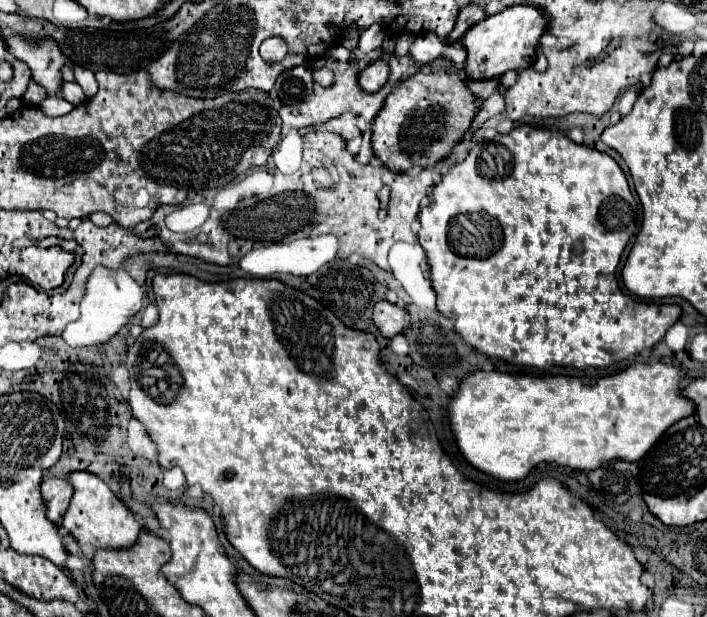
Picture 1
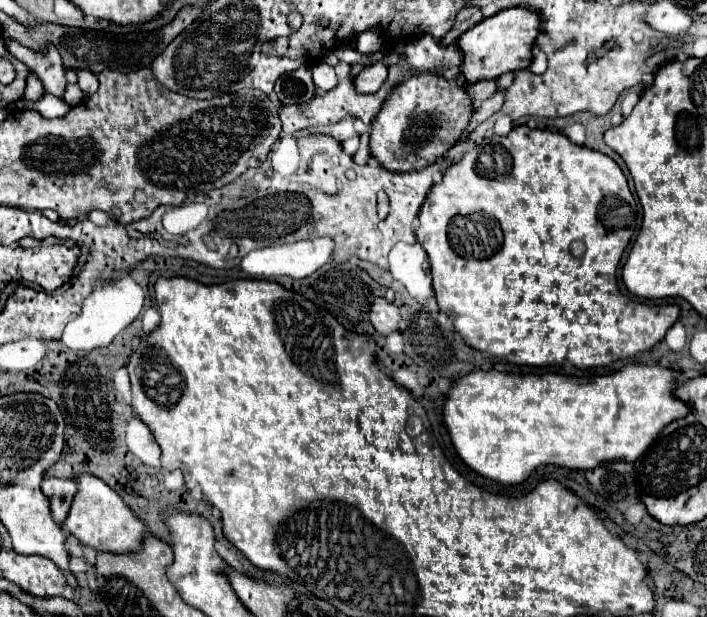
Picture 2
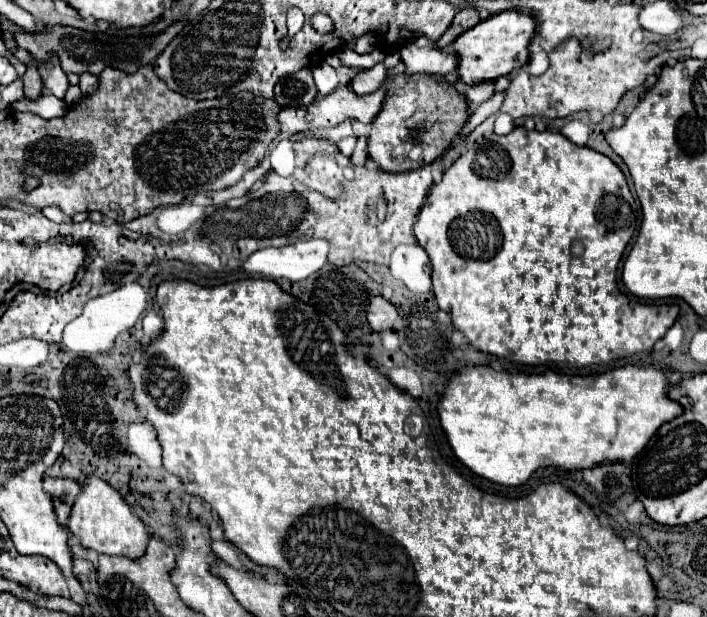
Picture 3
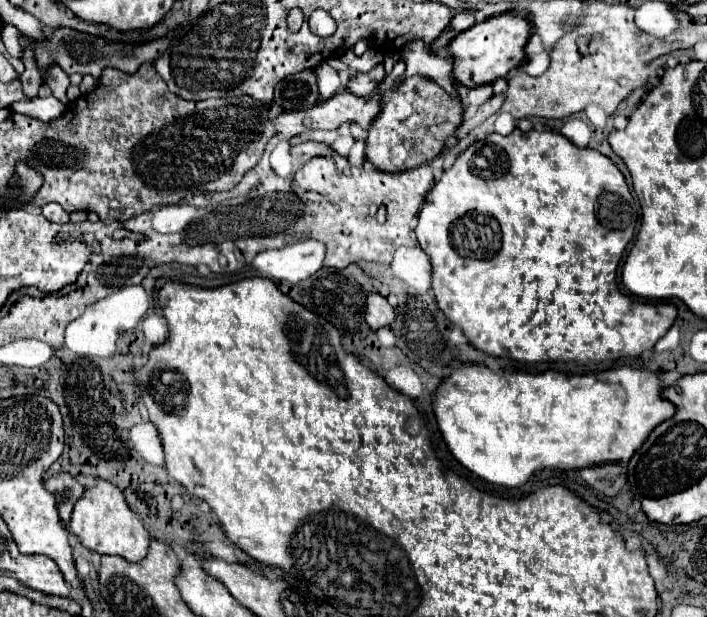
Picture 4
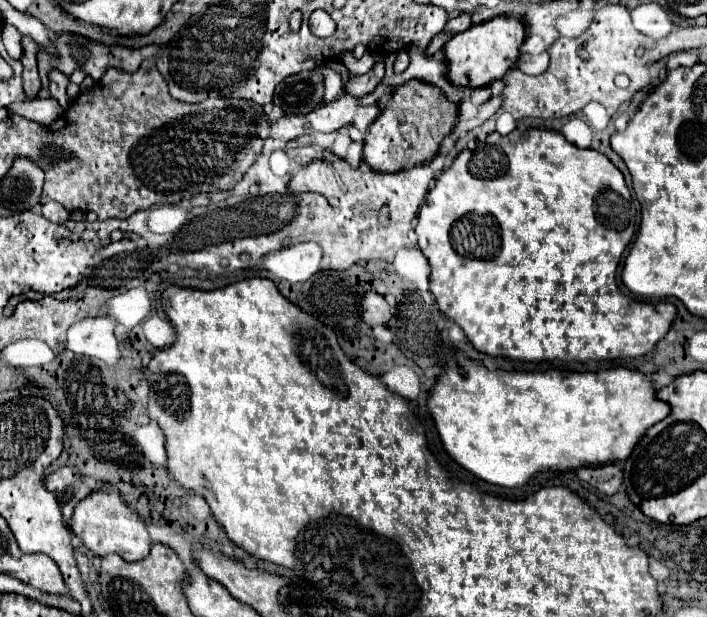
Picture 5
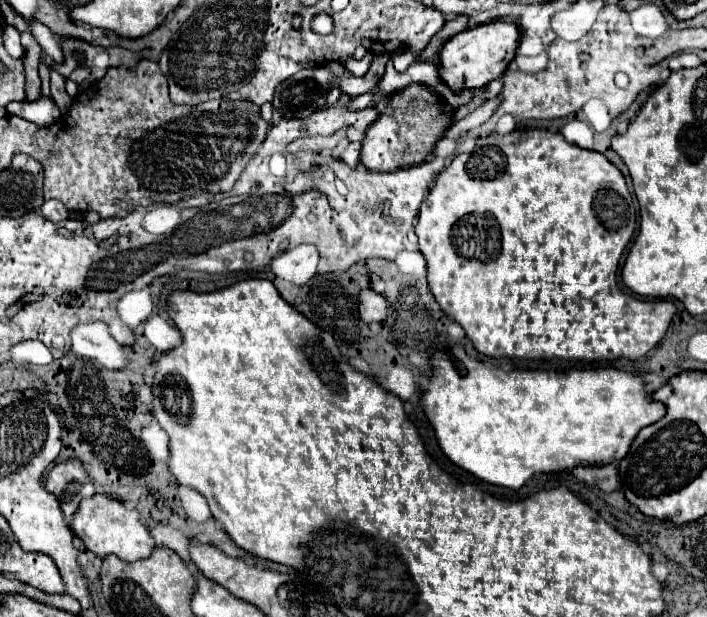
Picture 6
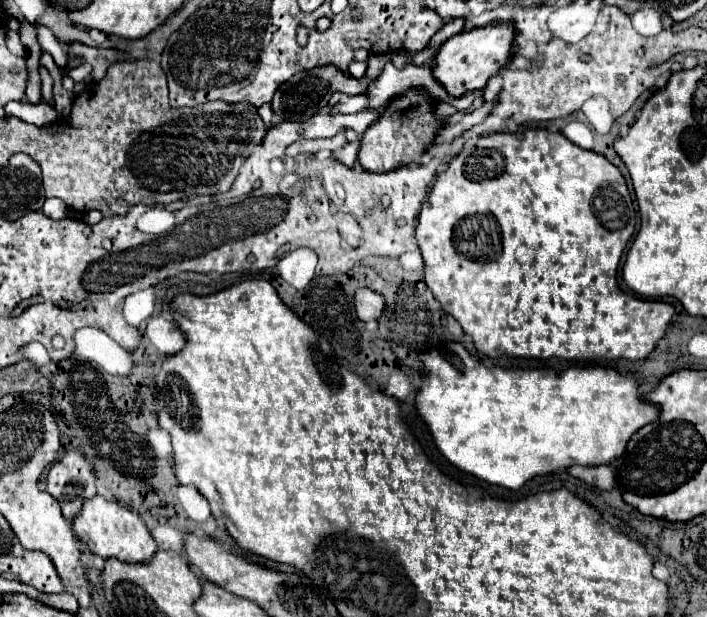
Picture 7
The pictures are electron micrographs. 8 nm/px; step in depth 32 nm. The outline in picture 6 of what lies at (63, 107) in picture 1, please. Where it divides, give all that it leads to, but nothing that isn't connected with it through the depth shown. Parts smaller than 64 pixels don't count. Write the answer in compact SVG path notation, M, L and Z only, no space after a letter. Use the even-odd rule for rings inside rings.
M38 98L34 102L30 102L30 100L12 102L12 104L6 106L6 110L8 110L8 114L22 116L24 120L30 120L30 122L34 122L38 126L52 124L62 116L60 108L56 108L56 102L50 100L50 98Z

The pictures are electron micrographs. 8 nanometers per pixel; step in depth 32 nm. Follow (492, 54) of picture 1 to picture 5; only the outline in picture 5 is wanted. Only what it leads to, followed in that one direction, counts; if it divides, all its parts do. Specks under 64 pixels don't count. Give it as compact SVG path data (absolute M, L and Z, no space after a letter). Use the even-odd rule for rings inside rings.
M496 16L488 22L470 26L468 30L456 34L444 48L450 82L454 86L480 88L492 84L494 80L500 80L508 70L512 70L518 64L524 40L526 40L526 24L520 18Z

